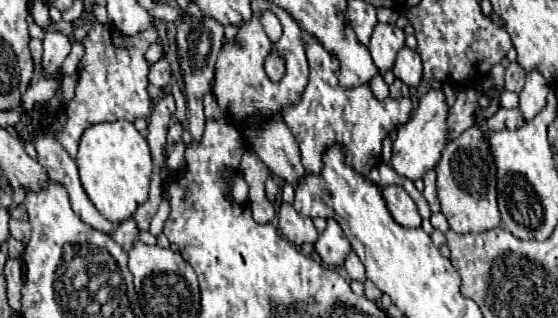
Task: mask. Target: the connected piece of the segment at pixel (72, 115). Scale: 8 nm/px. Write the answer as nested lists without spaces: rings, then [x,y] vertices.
[[[95,21],[89,35],[83,39],[85,57],[79,63],[79,81],[75,87],[75,97],[67,103],[67,123],[61,131],[49,129],[47,133],[53,135],[69,157],[77,157],[77,145],[85,129],[95,123],[127,119],[135,121],[139,117],[149,117],[151,113],[151,99],[147,95],[147,73],[149,63],[145,61],[145,49],[157,41],[157,29],[147,29],[137,37],[121,37],[111,31],[111,27],[101,25]]]

